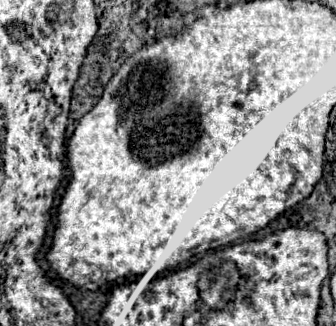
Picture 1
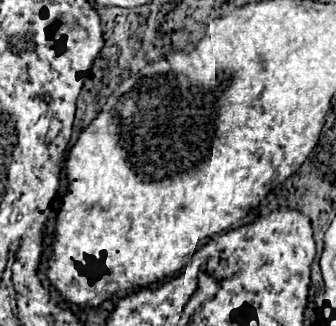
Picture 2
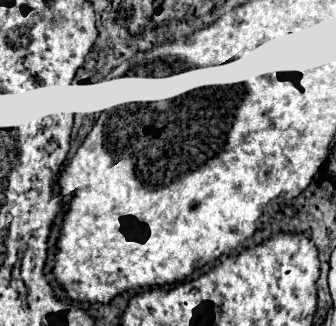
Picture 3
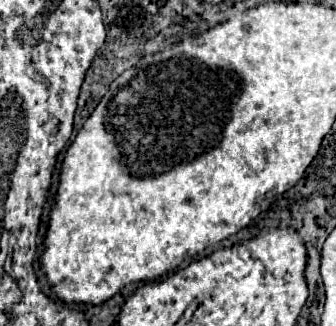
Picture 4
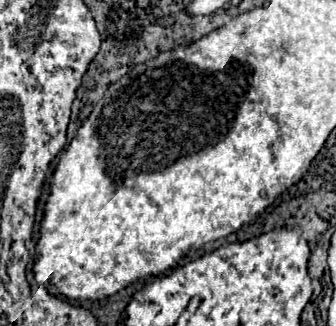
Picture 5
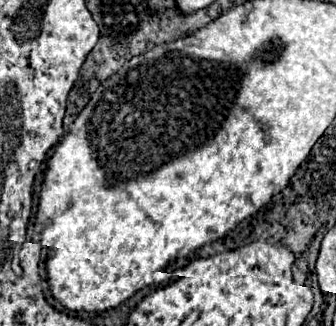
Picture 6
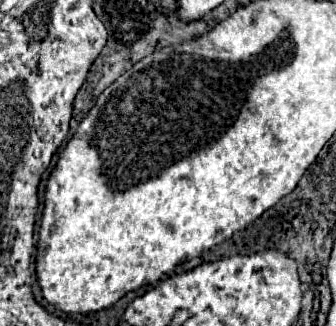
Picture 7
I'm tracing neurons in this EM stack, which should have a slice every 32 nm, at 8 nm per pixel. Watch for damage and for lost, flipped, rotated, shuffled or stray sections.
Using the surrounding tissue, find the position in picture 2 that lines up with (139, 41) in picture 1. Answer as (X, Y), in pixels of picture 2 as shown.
(147, 59)

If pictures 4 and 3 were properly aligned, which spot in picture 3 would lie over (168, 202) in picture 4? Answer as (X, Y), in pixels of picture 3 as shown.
(177, 212)

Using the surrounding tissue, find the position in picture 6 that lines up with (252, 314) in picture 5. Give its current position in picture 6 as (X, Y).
(254, 323)

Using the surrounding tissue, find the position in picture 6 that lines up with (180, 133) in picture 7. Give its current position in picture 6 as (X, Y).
(172, 131)

